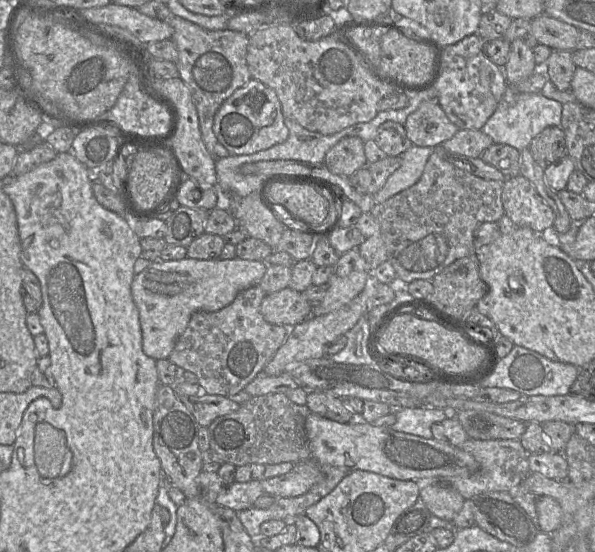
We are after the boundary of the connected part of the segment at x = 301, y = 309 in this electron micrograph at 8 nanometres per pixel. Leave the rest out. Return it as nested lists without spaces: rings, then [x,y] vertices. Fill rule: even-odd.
[[[288,286],[267,294],[260,311],[268,323],[292,328],[313,314],[313,306],[306,300],[304,293]]]

